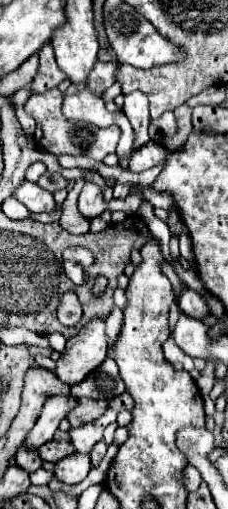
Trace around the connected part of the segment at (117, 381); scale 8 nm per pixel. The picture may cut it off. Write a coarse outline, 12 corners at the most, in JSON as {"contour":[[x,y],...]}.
{"contour":[[106,359],[72,395],[112,399],[124,393],[114,359]]}

